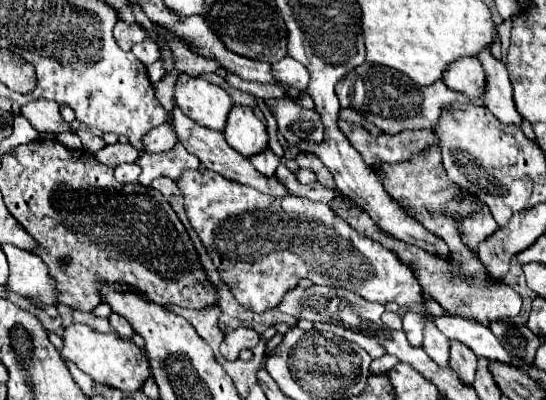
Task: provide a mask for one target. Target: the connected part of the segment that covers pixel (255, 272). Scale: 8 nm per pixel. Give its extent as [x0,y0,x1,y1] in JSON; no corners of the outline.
[177,168,477,384]

